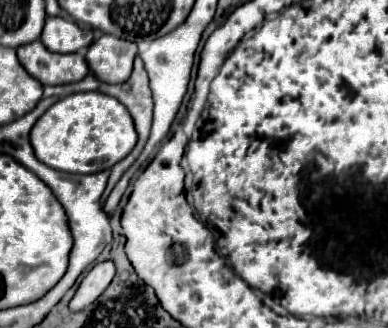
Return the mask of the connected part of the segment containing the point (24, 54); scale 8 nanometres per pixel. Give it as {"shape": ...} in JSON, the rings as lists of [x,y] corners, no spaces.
{"shape":[[[40,40],[16,48],[20,64],[34,76],[40,84],[70,84],[78,82],[88,74],[88,64],[82,52],[74,54],[54,54],[46,50]]]}

